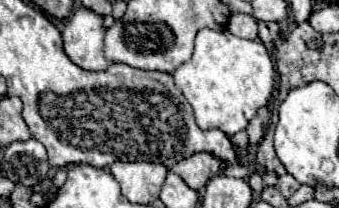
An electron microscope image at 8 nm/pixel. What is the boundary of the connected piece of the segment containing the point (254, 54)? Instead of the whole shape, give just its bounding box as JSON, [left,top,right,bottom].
[174,29,274,137]

